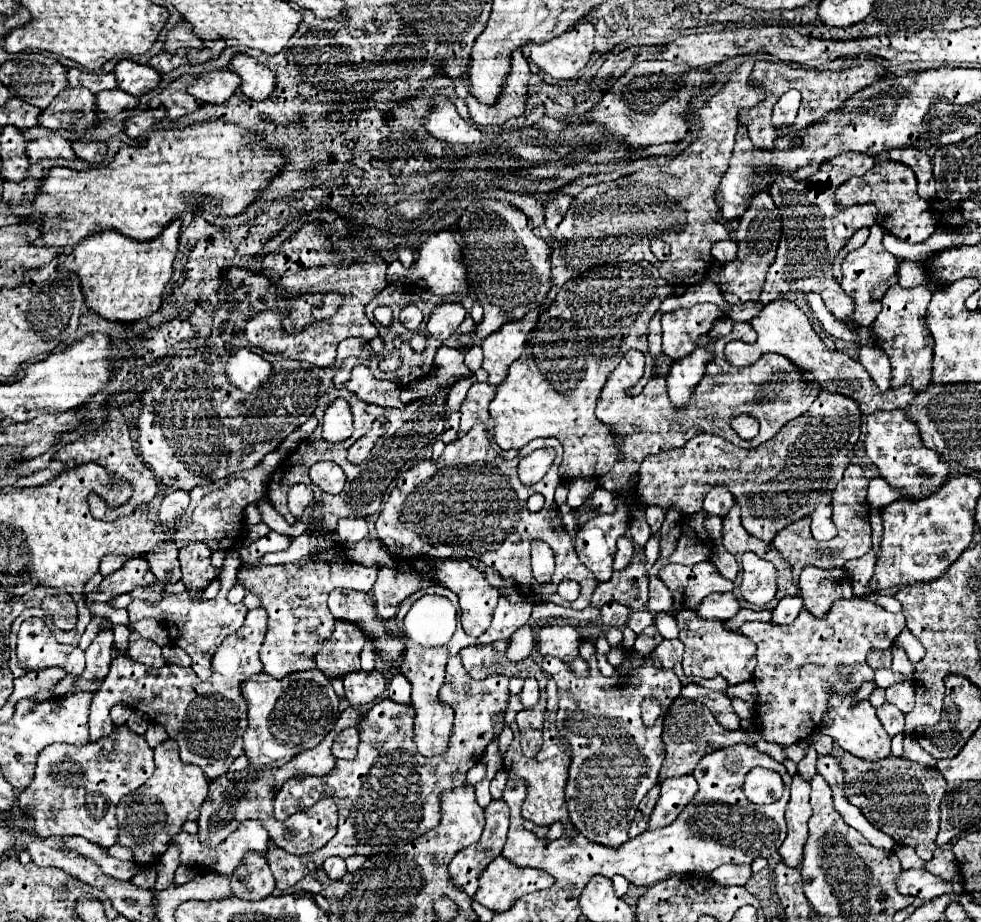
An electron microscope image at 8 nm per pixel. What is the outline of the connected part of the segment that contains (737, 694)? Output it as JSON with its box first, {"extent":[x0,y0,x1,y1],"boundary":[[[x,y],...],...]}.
{"extent":[726,680,758,702],"boundary":[[[752,680],[742,682],[742,684],[728,686],[726,696],[728,696],[728,698],[740,698],[740,700],[746,700],[746,702],[756,702],[756,700],[758,700],[758,692],[756,692]]]}

